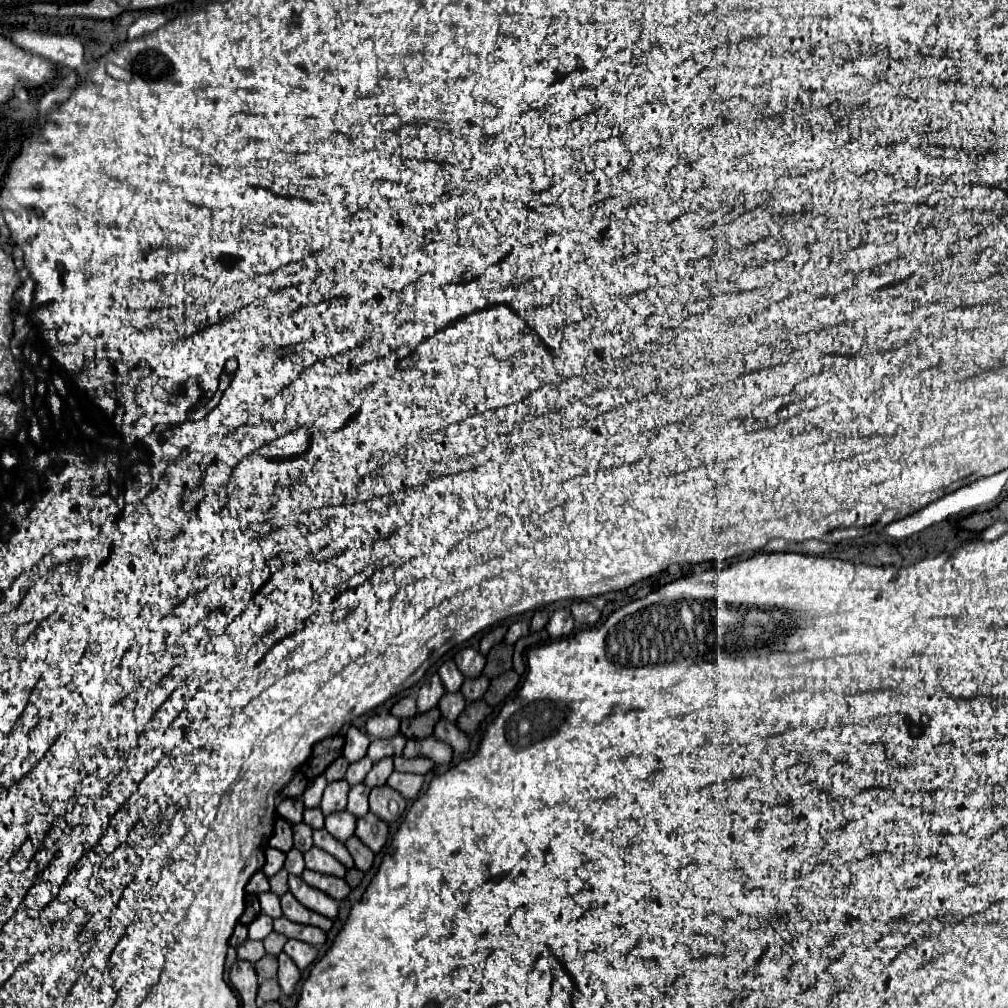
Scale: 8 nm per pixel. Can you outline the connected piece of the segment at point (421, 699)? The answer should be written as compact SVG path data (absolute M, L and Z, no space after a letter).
M438 675L428 677L426 683L418 691L418 699L416 699L418 701L418 713L426 713L426 711L438 707L438 701L442 699L444 693L446 691L444 691L444 685L442 685L440 677Z

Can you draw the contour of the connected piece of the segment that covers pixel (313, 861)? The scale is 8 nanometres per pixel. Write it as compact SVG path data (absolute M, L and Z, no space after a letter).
M312 847L312 851L304 855L304 861L306 861L306 869L310 871L322 873L322 875L334 875L334 877L346 875L346 867L340 861L332 859L332 855L320 851L318 847Z

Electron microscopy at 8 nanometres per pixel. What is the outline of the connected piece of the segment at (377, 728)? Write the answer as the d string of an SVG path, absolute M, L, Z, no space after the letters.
M374 715L366 723L366 733L374 739L390 739L400 731L400 721L392 715Z

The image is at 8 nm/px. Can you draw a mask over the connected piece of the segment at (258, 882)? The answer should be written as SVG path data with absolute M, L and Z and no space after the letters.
M258 871L258 873L256 873L256 875L250 879L250 883L246 885L246 891L248 891L248 893L256 893L256 895L270 891L268 877L266 877L262 871Z

